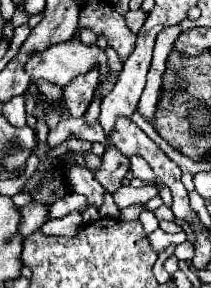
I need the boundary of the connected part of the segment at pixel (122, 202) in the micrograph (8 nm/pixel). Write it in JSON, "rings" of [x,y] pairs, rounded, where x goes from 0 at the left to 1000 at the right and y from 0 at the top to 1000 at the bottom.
{"rings":[[[578,642],[578,656],[559,656],[531,684],[559,726],[597,726],[616,712],[692,712],[692,698],[730,677],[739,677],[739,656],[616,656]]]}

